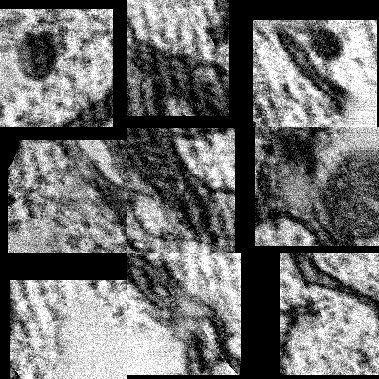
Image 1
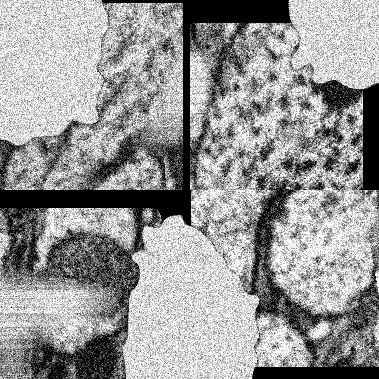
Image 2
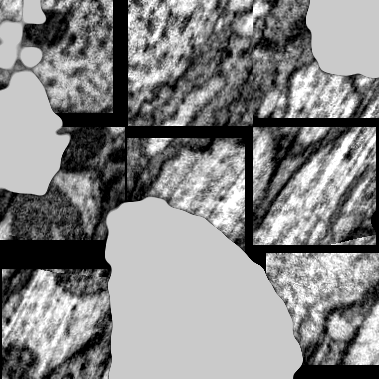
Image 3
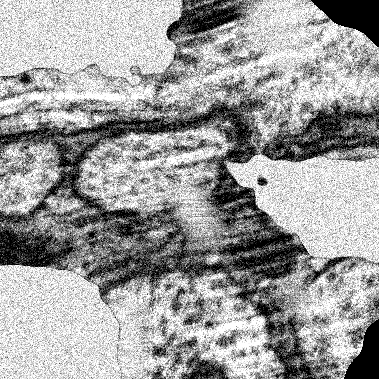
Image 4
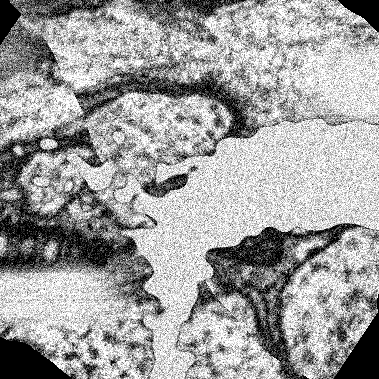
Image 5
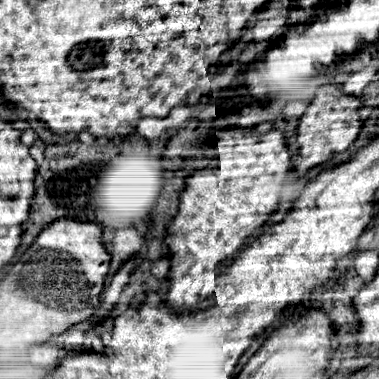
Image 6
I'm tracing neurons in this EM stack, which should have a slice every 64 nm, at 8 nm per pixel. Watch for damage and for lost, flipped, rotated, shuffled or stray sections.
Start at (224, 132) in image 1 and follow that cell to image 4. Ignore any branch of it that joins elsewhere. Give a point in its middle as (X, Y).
(20, 172)

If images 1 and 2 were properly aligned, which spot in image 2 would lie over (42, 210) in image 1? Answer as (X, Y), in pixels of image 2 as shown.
(254, 149)

